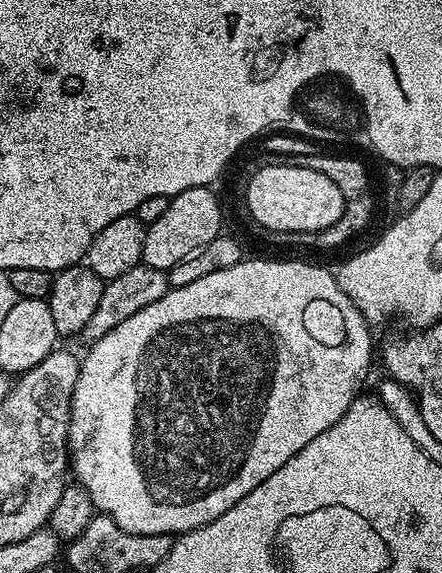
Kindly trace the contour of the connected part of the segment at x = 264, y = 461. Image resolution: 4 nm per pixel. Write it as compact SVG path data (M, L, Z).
M250 258L233 264L233 268L221 268L221 272L209 272L209 276L205 276L202 280L196 280L194 284L168 289L167 294L161 296L161 300L157 300L153 304L145 304L145 308L141 308L141 312L133 312L133 316L121 320L121 324L117 324L117 328L105 332L105 336L94 339L90 343L91 351L87 355L85 353L82 355L77 384L73 388L71 397L71 423L67 433L69 466L73 471L74 481L89 492L96 511L100 515L113 519L125 532L178 536L186 534L188 530L196 530L217 520L217 516L225 516L225 512L229 512L229 508L233 508L233 504L237 504L237 500L249 496L249 492L253 492L253 488L257 488L257 484L269 480L269 476L273 476L273 472L277 472L277 468L281 468L281 464L285 464L285 460L297 456L297 452L301 452L301 448L305 448L305 444L309 444L309 440L313 440L316 436L321 436L321 432L333 428L333 424L337 424L337 420L341 420L341 416L345 416L349 404L353 404L353 400L360 397L362 390L359 389L362 388L363 381L367 378L367 369L371 366L371 334L367 331L369 323L353 304L353 300L349 300L349 296L345 296L345 292L339 287L338 277L332 271L330 274L323 266L310 266L307 262L266 262L263 258Z

